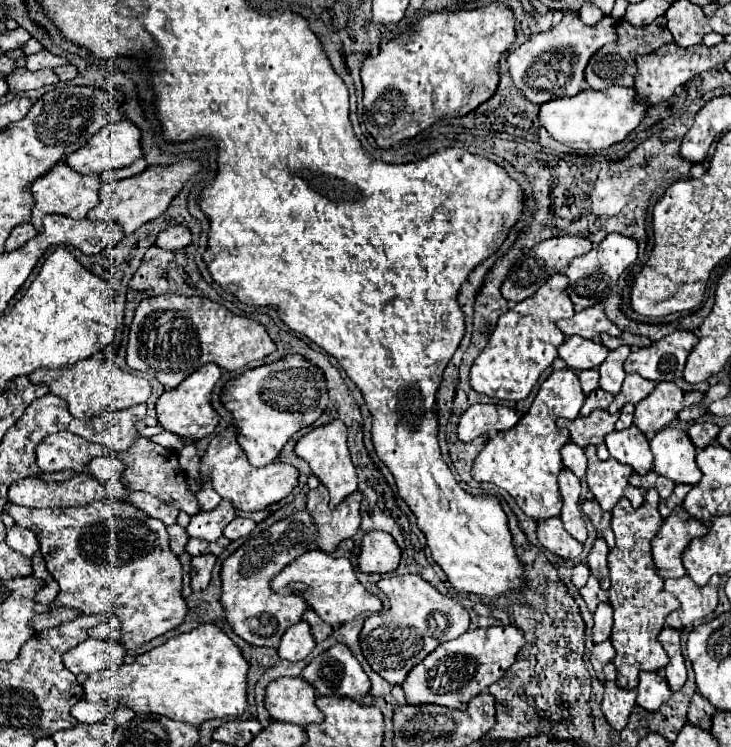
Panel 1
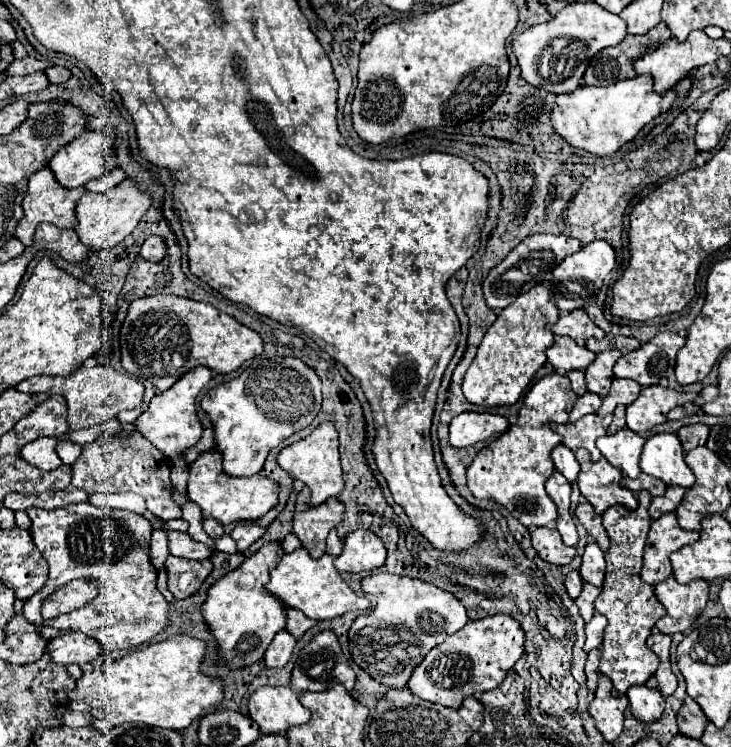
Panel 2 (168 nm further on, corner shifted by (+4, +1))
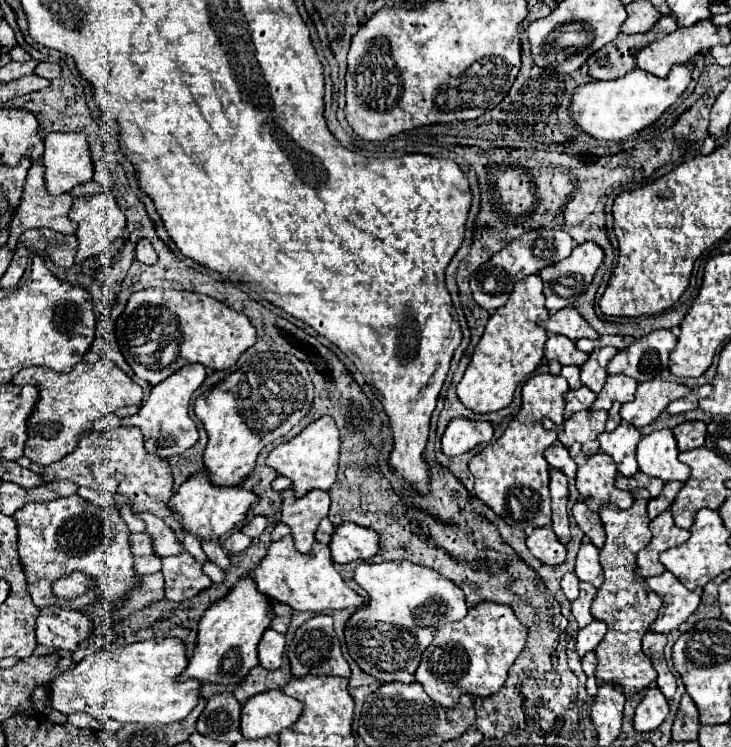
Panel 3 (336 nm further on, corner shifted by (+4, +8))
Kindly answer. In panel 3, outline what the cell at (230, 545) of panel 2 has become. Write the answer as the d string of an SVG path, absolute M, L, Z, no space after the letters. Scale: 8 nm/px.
M237 531L237 533L233 533L231 537L227 537L227 541L223 543L223 549L225 549L227 553L239 553L239 551L243 551L245 547L249 547L249 543L251 543L251 539L249 539L245 533Z

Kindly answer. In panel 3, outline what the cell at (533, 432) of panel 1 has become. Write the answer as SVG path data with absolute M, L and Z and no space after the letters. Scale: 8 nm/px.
M533 375L523 385L523 405L517 417L495 443L487 445L469 461L469 469L475 477L475 497L493 509L507 525L527 531L551 523L549 465L543 451L557 439L557 433L545 431L541 421L551 419L555 425L563 423L567 391L567 379L561 375Z

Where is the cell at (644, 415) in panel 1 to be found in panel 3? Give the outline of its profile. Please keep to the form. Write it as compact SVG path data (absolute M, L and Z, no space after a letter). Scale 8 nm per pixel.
M661 379L643 381L635 391L635 401L621 405L621 419L641 429L653 423L671 401L683 399L689 393L691 389L681 383L671 383Z

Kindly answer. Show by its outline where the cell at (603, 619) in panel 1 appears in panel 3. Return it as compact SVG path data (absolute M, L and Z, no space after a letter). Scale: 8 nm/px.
M597 619L591 625L583 627L577 633L577 653L583 657L585 653L593 651L601 643L601 639L605 637L605 629L607 629L607 625L603 621L597 621Z

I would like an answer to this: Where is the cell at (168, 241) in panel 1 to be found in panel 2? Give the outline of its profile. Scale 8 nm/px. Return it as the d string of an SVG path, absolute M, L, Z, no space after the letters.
M151 236L143 242L143 248L141 248L141 256L149 262L159 262L165 258L165 252L167 252L167 244L163 238L159 236Z

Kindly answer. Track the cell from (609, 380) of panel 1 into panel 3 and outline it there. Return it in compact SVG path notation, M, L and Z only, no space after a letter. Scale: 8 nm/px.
M615 347L595 349L589 355L587 363L581 367L581 383L589 387L593 393L599 393L603 389L605 379L607 379L607 363L615 353L617 353Z

